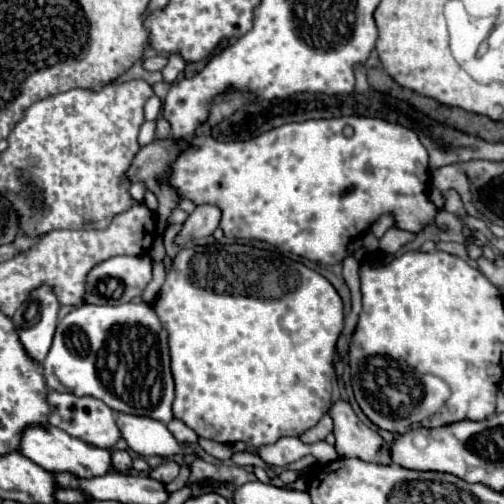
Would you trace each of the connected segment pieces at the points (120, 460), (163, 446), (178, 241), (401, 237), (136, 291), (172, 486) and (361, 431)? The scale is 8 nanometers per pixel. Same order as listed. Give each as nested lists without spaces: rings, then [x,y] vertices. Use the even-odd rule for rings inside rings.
[[[113,451],[111,453],[111,461],[113,461],[113,469],[119,471],[119,473],[131,473],[131,465],[133,465],[133,459],[127,451]]]
[[[117,415],[117,427],[127,441],[127,445],[143,457],[159,455],[159,457],[173,457],[173,455],[187,455],[189,447],[173,437],[165,423],[139,417],[139,415]]]
[[[199,205],[183,223],[181,231],[175,237],[175,245],[183,247],[185,243],[193,241],[193,239],[201,239],[211,235],[221,219],[221,211],[213,205]]]
[[[391,227],[391,229],[381,237],[379,245],[381,245],[381,251],[383,251],[383,253],[397,253],[403,245],[411,243],[413,239],[415,239],[413,233],[407,233],[407,231],[401,231],[401,229],[397,229],[397,227]]]
[[[147,255],[139,257],[111,257],[99,263],[87,277],[85,303],[107,305],[107,303],[129,303],[133,297],[141,297],[149,281],[153,279],[153,265]],[[119,279],[125,285],[125,293],[119,299],[107,295],[105,283]]]
[[[181,467],[181,473],[179,473],[179,477],[177,477],[175,481],[167,483],[167,485],[165,485],[165,489],[167,489],[169,493],[173,493],[173,491],[181,489],[183,485],[187,485],[187,479],[189,479],[189,469],[187,469],[187,467]]]
[[[337,401],[331,409],[329,415],[333,417],[335,423],[335,449],[339,457],[353,457],[353,459],[361,459],[361,461],[369,461],[369,463],[379,463],[379,465],[391,465],[389,463],[389,451],[385,451],[385,447],[389,447],[389,443],[385,443],[385,439],[369,429],[363,421],[359,421],[359,417],[353,413],[351,405],[345,401]]]

